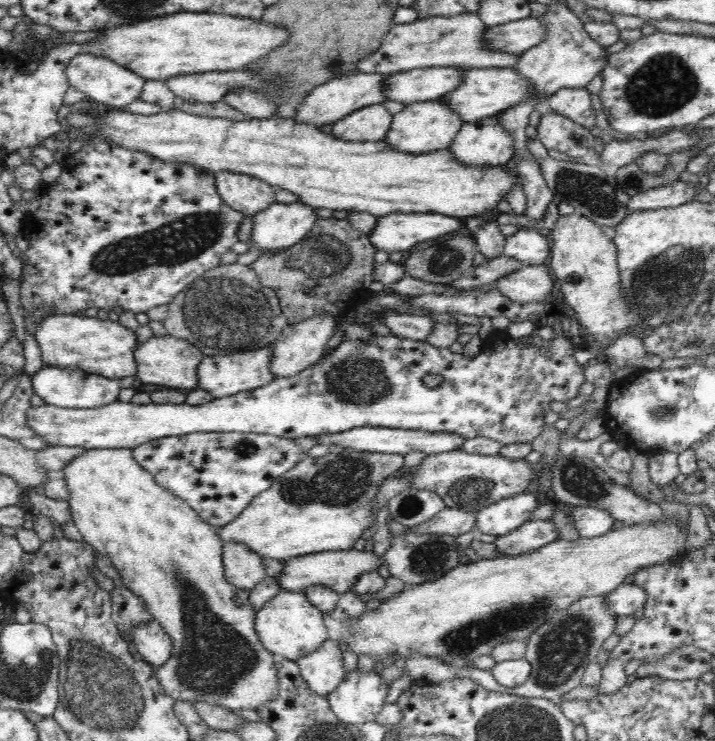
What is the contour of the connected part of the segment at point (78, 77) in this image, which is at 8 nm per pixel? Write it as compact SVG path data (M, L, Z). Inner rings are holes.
M78 54L66 66L66 77L69 86L84 92L88 100L106 105L108 108L121 109L132 102L139 100L140 92L146 79L136 73L108 60L107 58L94 57L93 55Z

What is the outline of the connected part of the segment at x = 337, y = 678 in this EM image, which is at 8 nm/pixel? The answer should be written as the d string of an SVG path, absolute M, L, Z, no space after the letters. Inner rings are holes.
M324 641L316 652L298 658L301 676L309 689L320 696L328 696L345 678L344 658L338 641Z

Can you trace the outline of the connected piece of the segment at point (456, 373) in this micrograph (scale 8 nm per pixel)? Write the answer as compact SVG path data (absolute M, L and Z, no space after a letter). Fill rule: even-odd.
M495 330L494 333L483 342L480 352L475 357L466 357L463 353L459 354L450 351L449 347L438 348L436 346L432 346L428 341L400 338L394 334L390 336L376 336L376 338L370 338L370 340L366 340L366 342L363 342L361 338L358 338L358 340L350 340L350 342L340 343L336 348L326 353L317 363L306 367L306 370L302 370L300 374L275 378L272 382L270 382L270 384L266 384L266 386L261 386L254 390L244 390L244 392L233 394L232 396L216 398L203 405L190 406L185 402L182 404L156 404L150 402L145 405L138 405L132 402L122 402L119 400L112 402L112 404L99 406L98 408L62 408L59 406L45 404L43 406L30 407L26 410L25 424L27 424L27 426L29 426L29 428L31 428L31 430L33 430L40 438L42 438L42 440L45 440L50 445L80 447L82 449L128 448L134 450L138 446L141 446L142 443L150 442L157 438L207 432L262 433L299 441L300 438L304 436L315 437L326 433L341 433L346 432L347 430L352 430L353 428L362 428L362 426L421 430L422 432L451 432L452 434L457 434L458 436L466 439L484 436L486 438L491 438L492 440L497 440L503 446L520 444L520 442L531 443L534 438L542 434L542 430L544 428L543 414L545 411L548 411L549 402L552 402L552 400L564 402L579 396L578 390L580 390L580 385L585 382L583 373L585 366L577 363L573 355L574 352L581 347L580 342L578 342L578 340L571 339L567 333L559 333L551 341L545 342L545 349L541 351L538 347L535 347L535 345L528 345L525 347L518 345L518 342L520 342L521 339L522 338L513 339L505 331ZM432 373L436 373L444 377L442 384L440 384L438 388L428 388L422 382L425 374Z

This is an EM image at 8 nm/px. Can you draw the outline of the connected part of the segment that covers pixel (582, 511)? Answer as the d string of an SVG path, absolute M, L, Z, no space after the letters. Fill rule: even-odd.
M589 507L572 508L572 519L574 519L574 526L582 538L604 536L618 527L616 521L610 517L610 513Z

